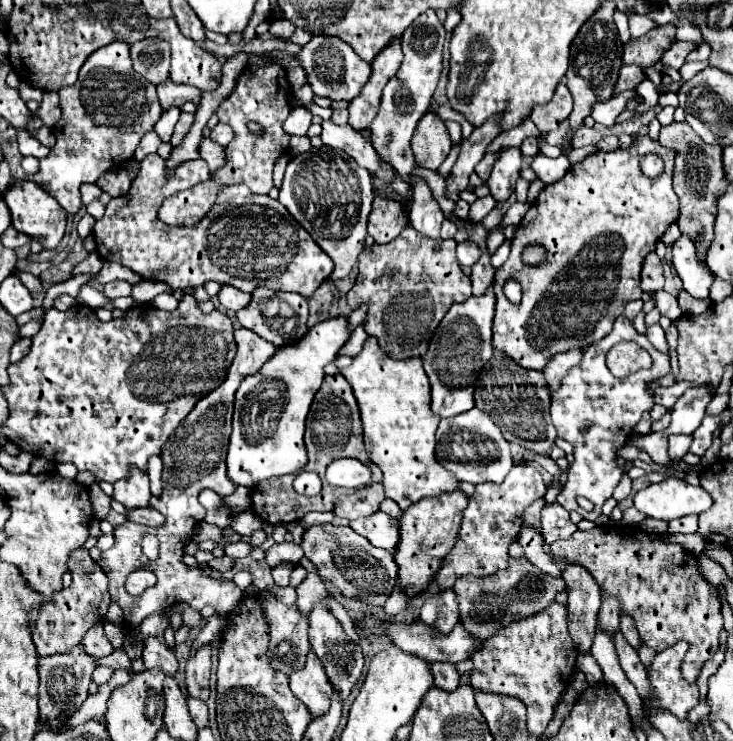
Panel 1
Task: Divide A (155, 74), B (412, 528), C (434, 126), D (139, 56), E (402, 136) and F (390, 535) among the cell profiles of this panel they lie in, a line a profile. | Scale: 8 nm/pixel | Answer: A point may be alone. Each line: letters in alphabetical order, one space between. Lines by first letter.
A D
B
C
E
F

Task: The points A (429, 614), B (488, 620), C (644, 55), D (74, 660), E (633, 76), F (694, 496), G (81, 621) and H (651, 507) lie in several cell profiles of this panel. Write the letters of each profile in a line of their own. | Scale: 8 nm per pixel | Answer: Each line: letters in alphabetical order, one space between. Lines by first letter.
A
B
C
D
E
F H
G

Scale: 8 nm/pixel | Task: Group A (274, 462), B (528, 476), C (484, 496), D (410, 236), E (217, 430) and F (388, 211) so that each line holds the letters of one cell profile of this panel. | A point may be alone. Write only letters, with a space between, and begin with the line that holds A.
A
B C
D
E
F

